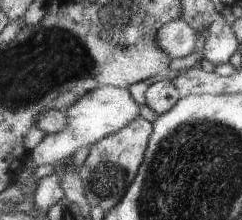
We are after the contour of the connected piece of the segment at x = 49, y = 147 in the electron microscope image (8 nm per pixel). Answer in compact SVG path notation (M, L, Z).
M115 86L100 87L87 93L75 105L65 110L65 115L69 120L65 129L57 133L45 134L31 154L38 164L66 164L81 147L95 145L108 135L113 135L121 131L123 127L127 127L129 123L133 123L140 117L139 111L141 111L141 104L135 101L135 97L127 89Z

